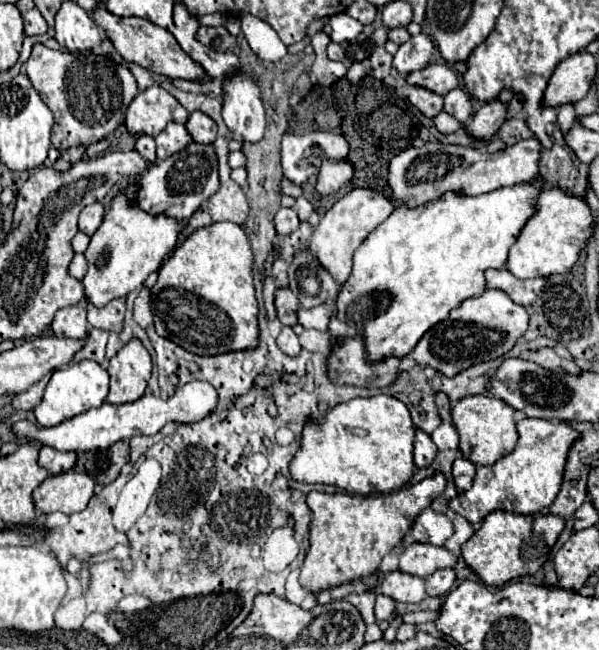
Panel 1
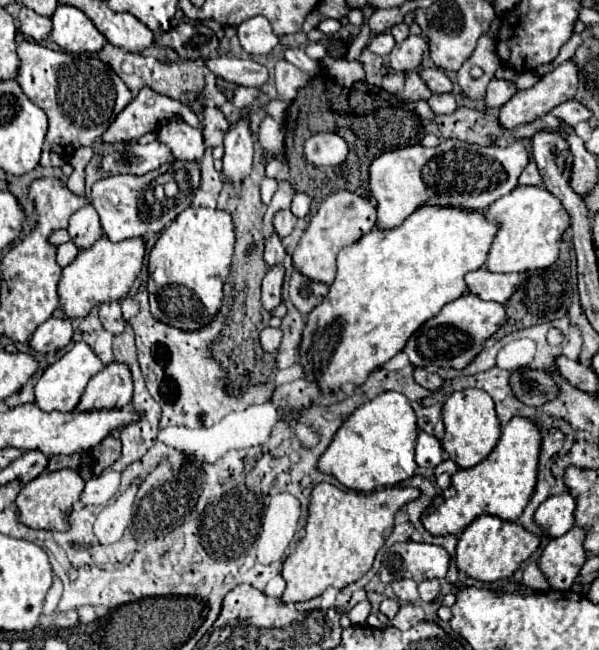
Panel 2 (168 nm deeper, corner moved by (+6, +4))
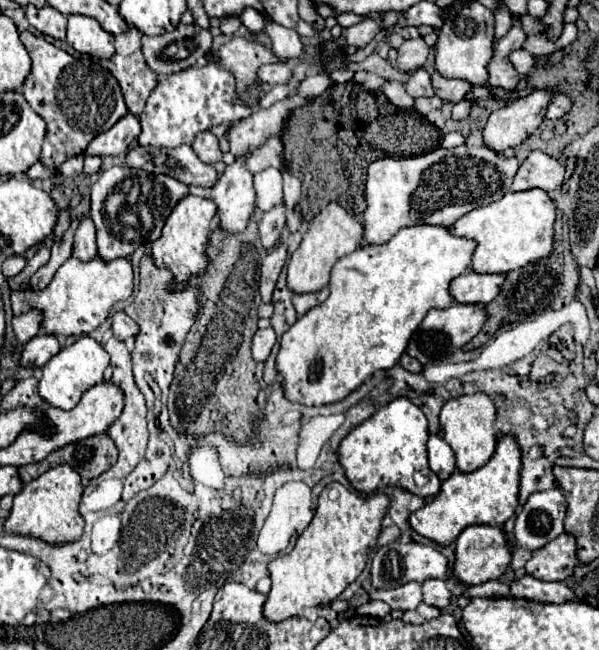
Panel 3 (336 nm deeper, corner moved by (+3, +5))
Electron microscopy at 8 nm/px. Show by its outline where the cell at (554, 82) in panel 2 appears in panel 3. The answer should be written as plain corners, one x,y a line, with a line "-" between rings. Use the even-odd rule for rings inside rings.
549,88
537,90
493,112
483,128
483,144
495,154
503,154
507,148
527,140
545,118
545,108
551,100
549,92

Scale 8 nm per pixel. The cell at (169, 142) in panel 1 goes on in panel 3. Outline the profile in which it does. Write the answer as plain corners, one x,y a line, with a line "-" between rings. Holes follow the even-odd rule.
201,132
201,136
197,136
197,140
193,142
193,150
197,152
197,156
203,160
203,162
219,162
223,152
219,148
219,140
215,134
211,132

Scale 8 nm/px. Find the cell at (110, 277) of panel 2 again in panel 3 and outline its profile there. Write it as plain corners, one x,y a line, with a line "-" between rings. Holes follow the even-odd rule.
69,258
53,276
49,286
41,292
25,290
25,292
11,292
11,308
13,314
19,316
29,310
41,312
43,320
41,326
47,334
53,336
81,336
93,332
101,326
111,308
129,298
133,292
133,268
127,258
117,258
105,264
101,258
93,258
89,264
81,264
81,260

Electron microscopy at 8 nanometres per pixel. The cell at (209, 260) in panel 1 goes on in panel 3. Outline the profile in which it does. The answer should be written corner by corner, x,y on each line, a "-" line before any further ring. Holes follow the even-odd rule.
187,194
177,202
177,206
171,210
171,214
165,220
165,226
161,230
161,236
153,242
153,258
159,268
169,268
177,280
177,286
187,284
197,272
203,272
207,260
205,260
205,246
211,232
211,220
217,212
217,206
201,196

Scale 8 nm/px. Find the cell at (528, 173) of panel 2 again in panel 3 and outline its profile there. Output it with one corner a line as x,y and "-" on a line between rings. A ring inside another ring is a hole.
531,152
525,158
525,162
519,166
511,190
513,192
523,192
531,188
541,188
545,192
559,190
563,180
573,174
573,168
575,168
575,160
557,162
545,152

